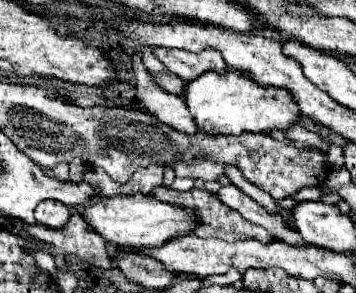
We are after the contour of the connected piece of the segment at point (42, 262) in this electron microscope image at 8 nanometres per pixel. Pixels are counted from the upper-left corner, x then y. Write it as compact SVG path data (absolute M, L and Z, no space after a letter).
M27 242L27 246L31 248L31 254L33 254L33 256L35 256L35 260L37 260L37 268L39 268L39 270L45 270L45 272L49 272L49 274L53 276L53 274L57 272L55 262L53 262L53 256L51 256L51 254L47 254L47 252L37 250L33 242Z

